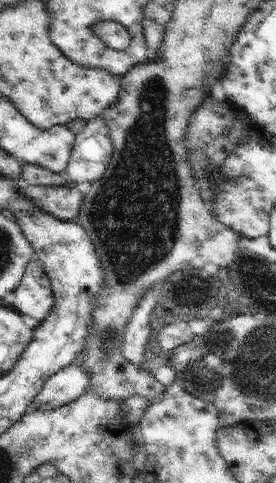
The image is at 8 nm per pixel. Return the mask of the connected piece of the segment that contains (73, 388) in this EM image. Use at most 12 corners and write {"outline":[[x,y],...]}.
{"outline":[[83,364],[45,382],[29,409],[53,410],[90,388]]}

